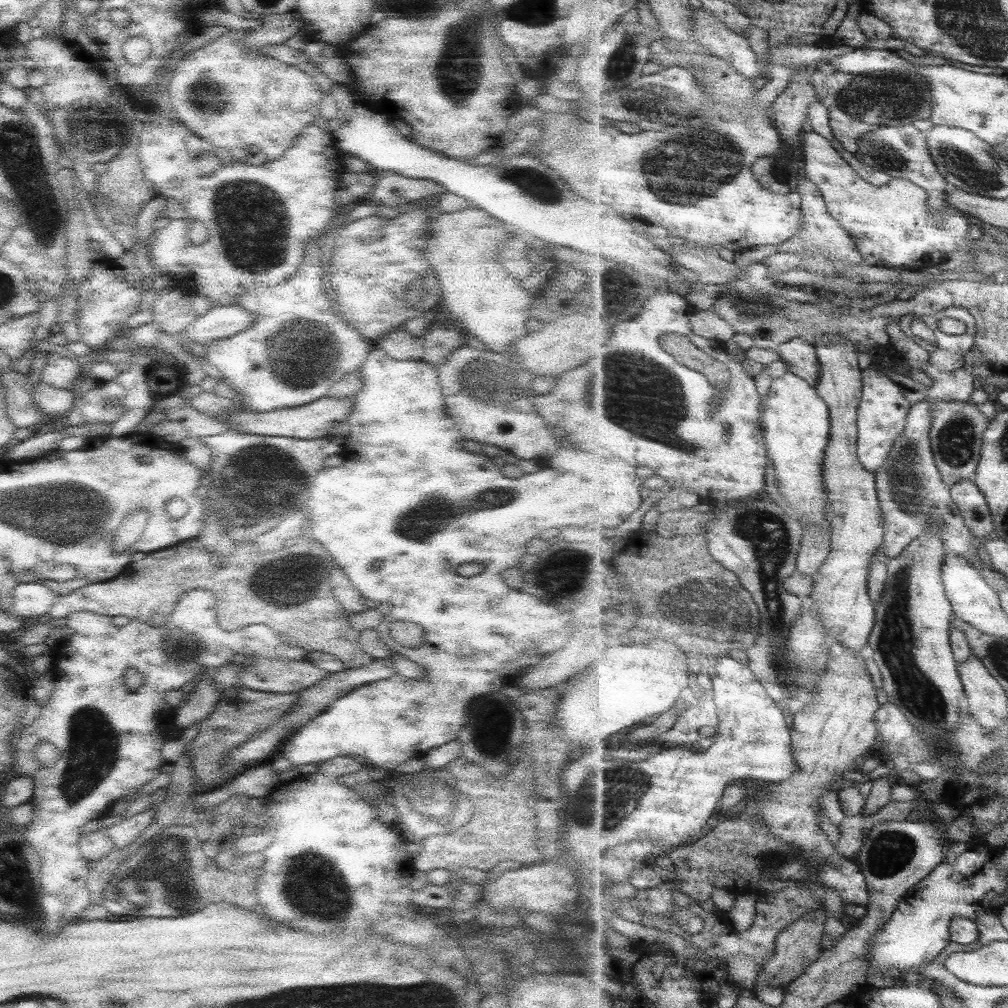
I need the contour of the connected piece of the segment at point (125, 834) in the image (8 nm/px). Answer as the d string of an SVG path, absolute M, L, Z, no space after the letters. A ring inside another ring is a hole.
M147 809L108 828L106 832L114 841L113 849L121 849L134 842L154 822L156 813L157 809Z

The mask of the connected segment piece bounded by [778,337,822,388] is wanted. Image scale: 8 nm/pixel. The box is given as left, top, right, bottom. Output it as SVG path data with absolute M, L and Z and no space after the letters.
M798 337L780 345L778 351L789 364L789 372L808 379L817 388L822 376L822 363L815 344Z

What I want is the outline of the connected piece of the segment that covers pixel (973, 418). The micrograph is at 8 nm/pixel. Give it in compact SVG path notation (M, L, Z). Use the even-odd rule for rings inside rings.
M959 401L934 403L932 410L934 410L934 425L931 428L933 449L944 482L952 487L968 479L976 480L983 444L992 420L974 403Z

